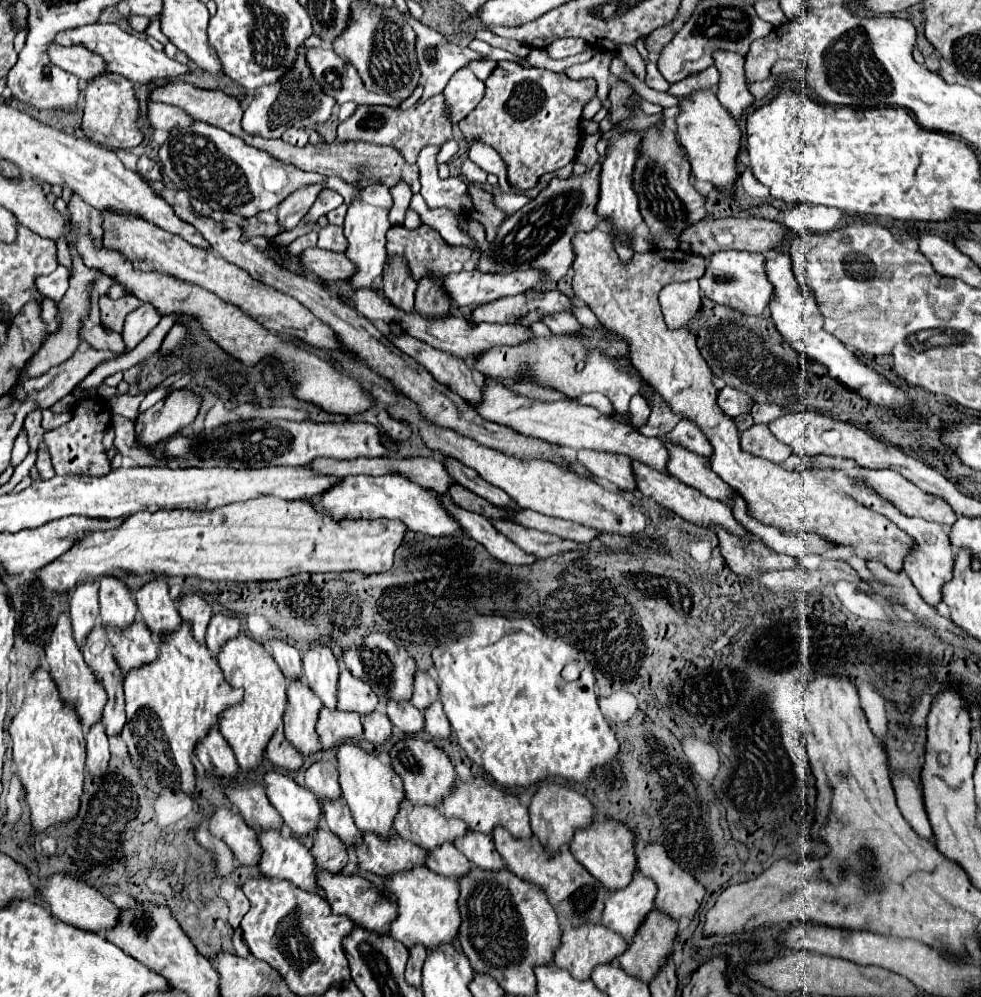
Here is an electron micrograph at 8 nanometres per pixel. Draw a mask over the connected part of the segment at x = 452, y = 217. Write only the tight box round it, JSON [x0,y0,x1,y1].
[412,193,472,245]

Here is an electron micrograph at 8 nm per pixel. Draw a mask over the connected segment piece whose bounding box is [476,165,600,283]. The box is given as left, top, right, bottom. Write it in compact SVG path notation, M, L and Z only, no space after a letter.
M594 165L592 171L570 179L552 179L550 185L540 191L540 195L524 205L520 211L510 215L496 233L492 243L486 243L480 249L478 271L484 273L512 273L512 271L540 271L546 281L560 281L572 265L572 235L576 231L594 229L600 219L596 219L596 175L600 165Z

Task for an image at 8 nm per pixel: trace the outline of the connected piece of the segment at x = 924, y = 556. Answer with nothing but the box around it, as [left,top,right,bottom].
[834,473,954,607]

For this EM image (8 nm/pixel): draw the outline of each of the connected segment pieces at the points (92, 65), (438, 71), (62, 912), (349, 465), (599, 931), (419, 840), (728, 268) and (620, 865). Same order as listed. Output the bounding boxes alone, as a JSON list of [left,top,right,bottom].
[[46,43,106,81],[402,13,480,101],[42,875,122,933],[308,457,454,493],[554,925,628,981],[394,799,468,851],[702,251,774,315],[572,819,638,893]]

